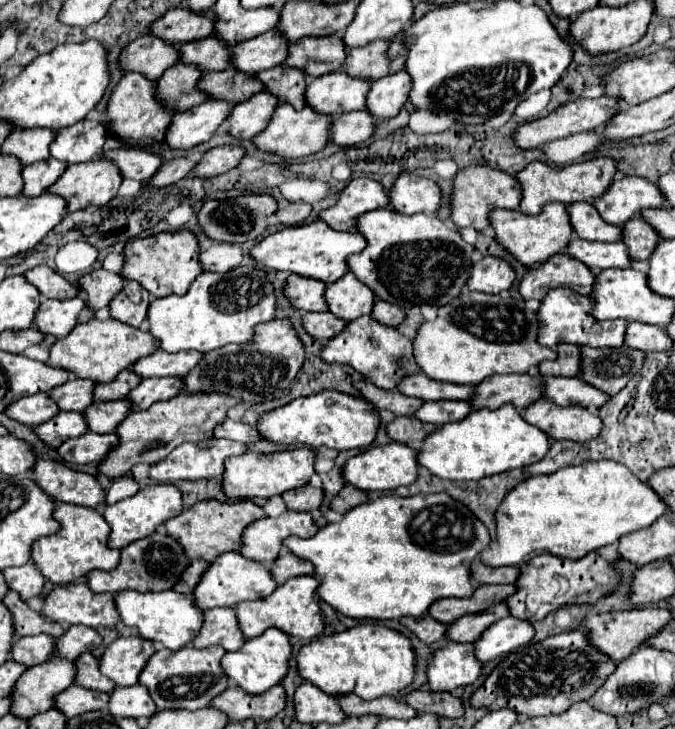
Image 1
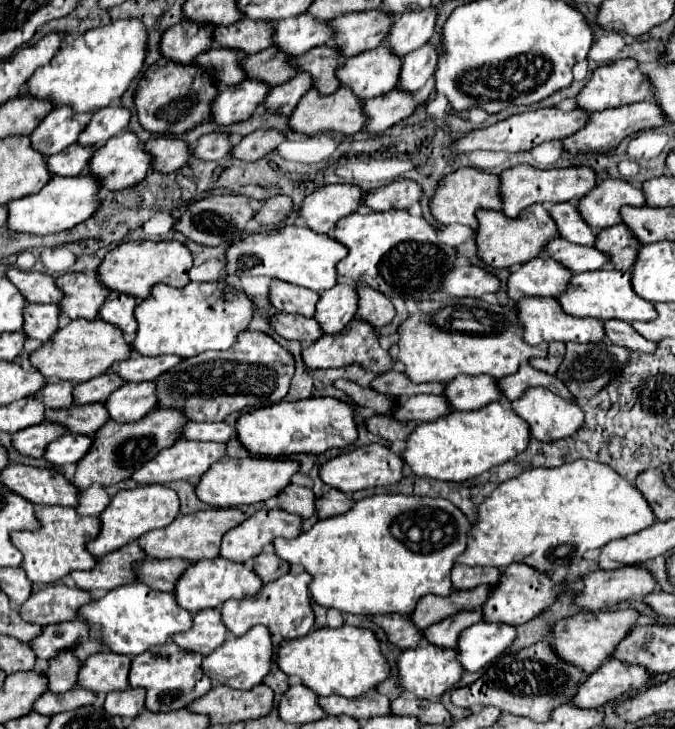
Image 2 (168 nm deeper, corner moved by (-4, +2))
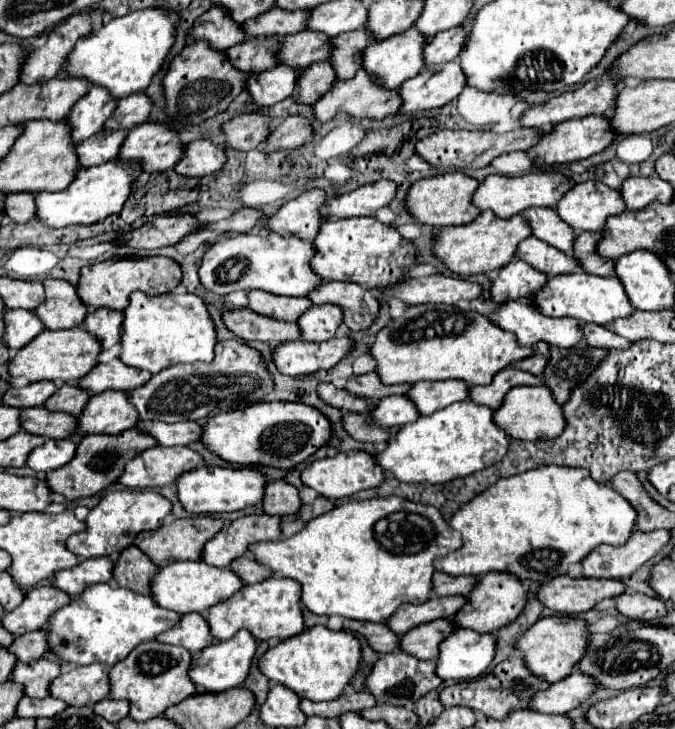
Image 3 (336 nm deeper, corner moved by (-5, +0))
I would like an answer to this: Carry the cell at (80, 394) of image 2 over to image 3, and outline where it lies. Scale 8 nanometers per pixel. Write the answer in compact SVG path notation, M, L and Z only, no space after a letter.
M64 383L52 395L52 399L48 399L48 403L44 407L48 407L50 411L66 411L72 415L80 415L88 401L90 401L90 391L84 391L82 387Z

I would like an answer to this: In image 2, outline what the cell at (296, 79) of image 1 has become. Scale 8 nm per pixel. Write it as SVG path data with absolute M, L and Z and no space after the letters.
M313 47L305 55L293 57L293 65L297 65L301 71L307 71L313 75L315 89L319 89L323 95L335 93L339 89L339 81L335 81L335 69L339 69L341 59L339 49L331 47Z

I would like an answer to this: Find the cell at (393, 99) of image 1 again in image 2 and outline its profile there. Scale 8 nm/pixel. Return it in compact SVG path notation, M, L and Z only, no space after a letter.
M427 43L411 53L407 53L405 63L403 63L403 71L401 71L401 79L397 89L403 91L411 91L415 93L417 89L421 89L435 73L435 65L437 65L437 45L435 43Z

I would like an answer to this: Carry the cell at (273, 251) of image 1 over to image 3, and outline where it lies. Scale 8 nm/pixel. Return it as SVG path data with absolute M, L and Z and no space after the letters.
M242 233L216 241L204 255L198 269L204 287L218 295L226 295L238 289L262 289L276 295L304 297L324 281L310 267L312 255L316 255L314 243L298 237L282 237L278 233Z

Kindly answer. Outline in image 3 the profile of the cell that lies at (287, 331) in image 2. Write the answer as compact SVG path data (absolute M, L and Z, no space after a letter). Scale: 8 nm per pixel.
M238 309L228 311L222 315L226 327L244 341L266 341L266 343L286 343L300 339L300 327L296 323L272 319L266 315L260 315L252 309Z

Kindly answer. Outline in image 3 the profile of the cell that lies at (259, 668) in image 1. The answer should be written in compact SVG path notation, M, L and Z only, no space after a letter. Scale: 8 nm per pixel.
M242 629L232 639L218 641L216 645L210 645L200 651L196 657L192 657L192 681L196 683L196 689L200 693L220 693L234 687L242 687L250 673L256 647L256 639L250 635L250 631Z

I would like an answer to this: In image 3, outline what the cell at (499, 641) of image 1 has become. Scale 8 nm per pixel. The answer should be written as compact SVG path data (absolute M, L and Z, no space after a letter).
M456 629L444 643L438 657L438 675L454 681L480 677L496 655L496 635Z

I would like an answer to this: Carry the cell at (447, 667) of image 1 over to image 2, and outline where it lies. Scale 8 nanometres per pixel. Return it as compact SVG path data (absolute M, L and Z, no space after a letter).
M421 643L415 649L405 649L397 659L397 685L403 691L413 693L419 699L439 699L443 691L451 689L463 675L463 667L457 661L457 651L455 649L443 649L435 647L429 643Z

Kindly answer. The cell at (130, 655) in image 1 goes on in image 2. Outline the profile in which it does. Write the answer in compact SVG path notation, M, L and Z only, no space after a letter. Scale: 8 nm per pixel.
M111 651L89 655L77 673L77 687L91 693L109 693L127 689L127 673L131 659Z

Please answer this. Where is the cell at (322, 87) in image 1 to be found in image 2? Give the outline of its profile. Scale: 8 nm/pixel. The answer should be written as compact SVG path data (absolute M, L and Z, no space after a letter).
M377 45L375 49L349 57L337 71L337 77L341 85L351 87L353 93L365 101L395 89L401 65L401 57L391 57L387 49Z

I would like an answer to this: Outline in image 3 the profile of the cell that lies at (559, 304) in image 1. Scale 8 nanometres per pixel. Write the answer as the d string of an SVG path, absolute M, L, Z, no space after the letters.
M522 297L522 299L516 299L516 301L508 301L508 303L500 305L500 309L496 313L492 313L490 317L504 331L514 333L518 343L524 345L524 347L534 347L538 341L546 341L546 343L558 345L558 347L574 347L576 343L580 343L584 339L584 333L580 331L578 319L572 319L572 317L554 319L554 317L548 317L548 315L542 315L538 311L538 307L532 303L532 299L528 299L528 297Z

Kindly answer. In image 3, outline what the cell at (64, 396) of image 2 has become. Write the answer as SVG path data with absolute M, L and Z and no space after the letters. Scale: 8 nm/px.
M36 381L36 383L28 383L22 389L8 391L8 395L4 395L4 403L12 407L20 407L20 409L40 407L54 393L56 393L56 385L52 381Z

